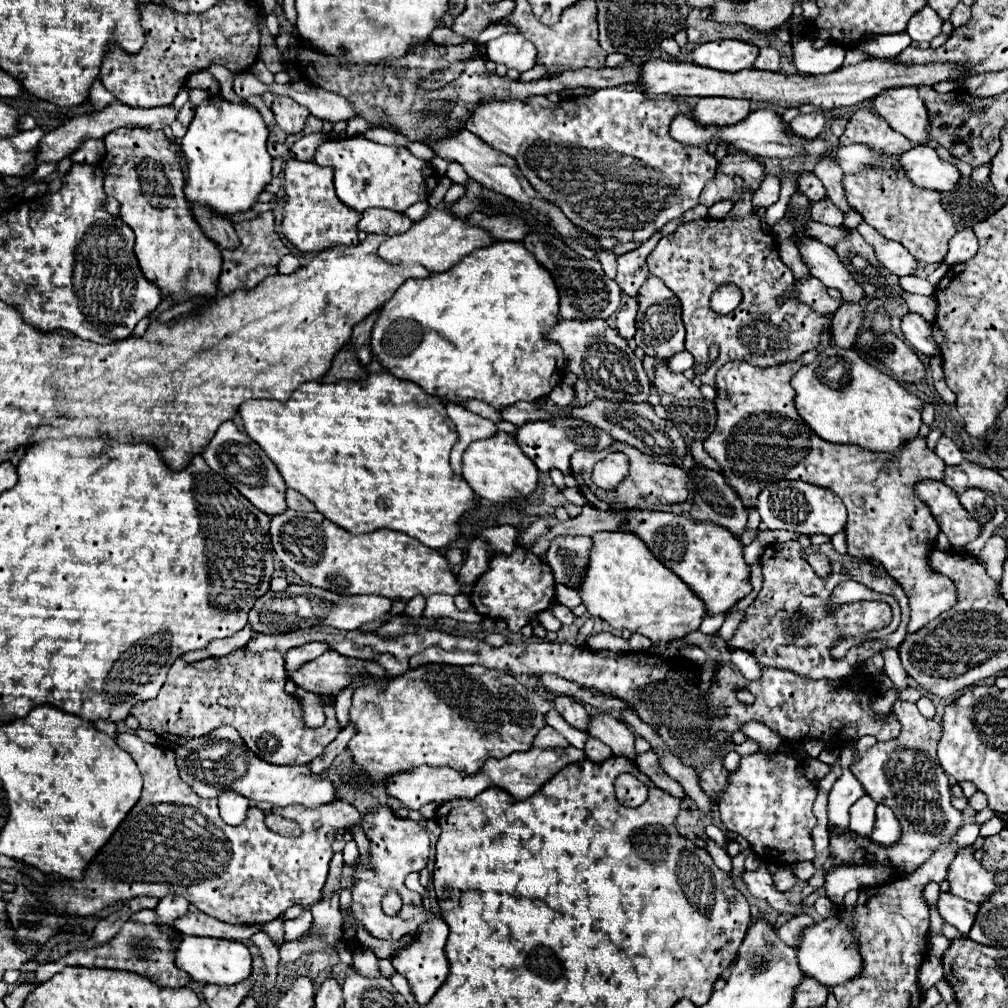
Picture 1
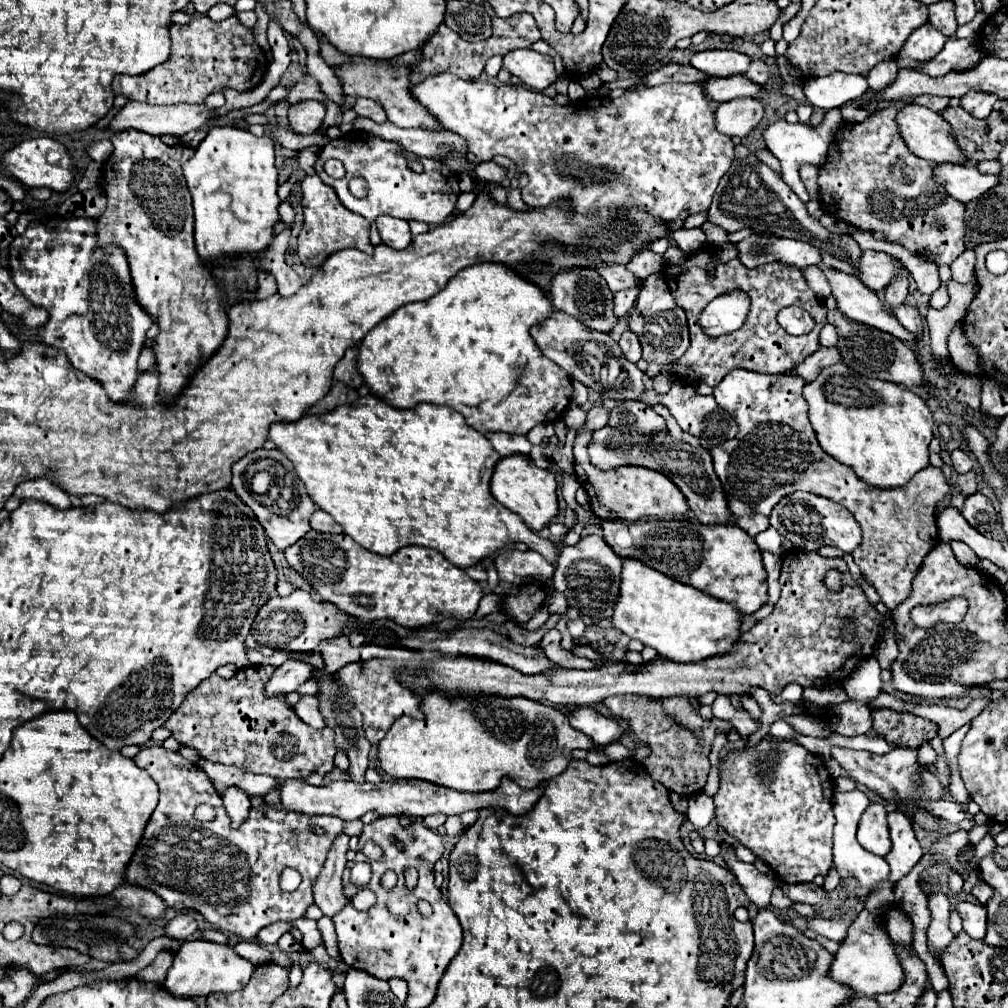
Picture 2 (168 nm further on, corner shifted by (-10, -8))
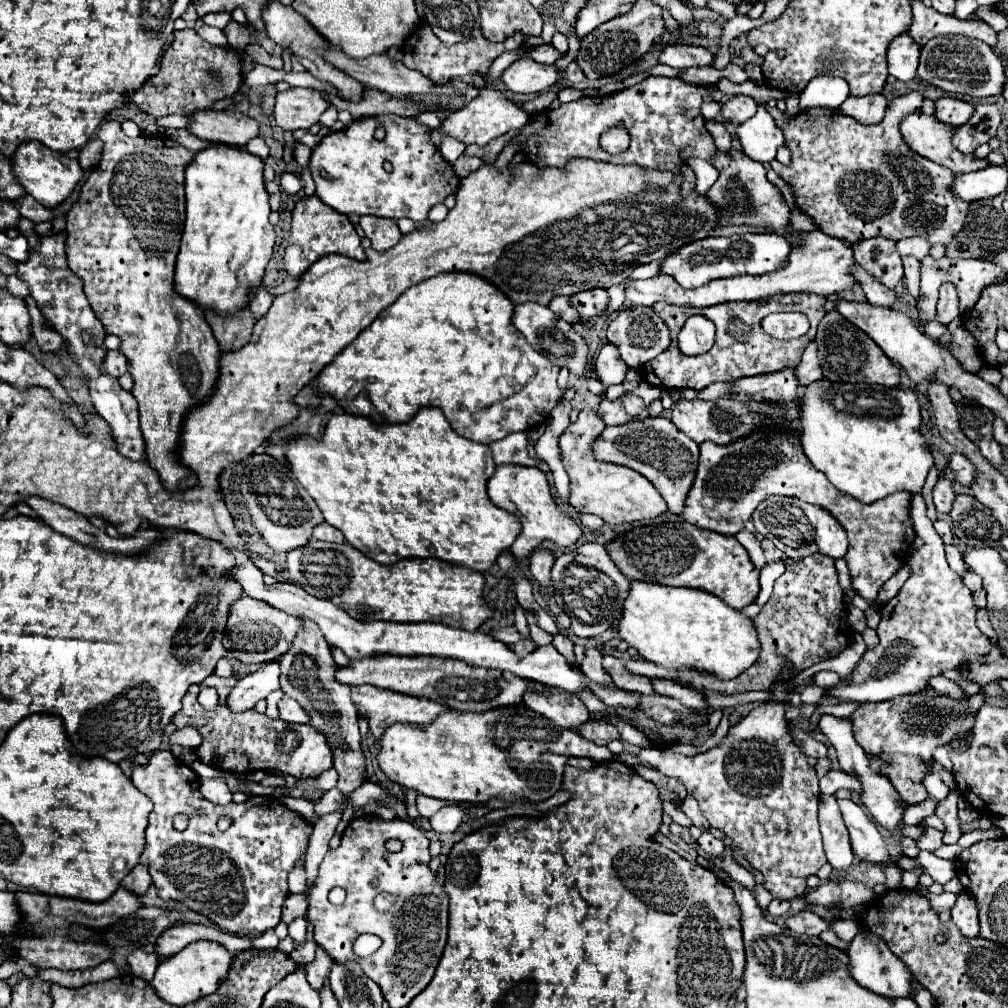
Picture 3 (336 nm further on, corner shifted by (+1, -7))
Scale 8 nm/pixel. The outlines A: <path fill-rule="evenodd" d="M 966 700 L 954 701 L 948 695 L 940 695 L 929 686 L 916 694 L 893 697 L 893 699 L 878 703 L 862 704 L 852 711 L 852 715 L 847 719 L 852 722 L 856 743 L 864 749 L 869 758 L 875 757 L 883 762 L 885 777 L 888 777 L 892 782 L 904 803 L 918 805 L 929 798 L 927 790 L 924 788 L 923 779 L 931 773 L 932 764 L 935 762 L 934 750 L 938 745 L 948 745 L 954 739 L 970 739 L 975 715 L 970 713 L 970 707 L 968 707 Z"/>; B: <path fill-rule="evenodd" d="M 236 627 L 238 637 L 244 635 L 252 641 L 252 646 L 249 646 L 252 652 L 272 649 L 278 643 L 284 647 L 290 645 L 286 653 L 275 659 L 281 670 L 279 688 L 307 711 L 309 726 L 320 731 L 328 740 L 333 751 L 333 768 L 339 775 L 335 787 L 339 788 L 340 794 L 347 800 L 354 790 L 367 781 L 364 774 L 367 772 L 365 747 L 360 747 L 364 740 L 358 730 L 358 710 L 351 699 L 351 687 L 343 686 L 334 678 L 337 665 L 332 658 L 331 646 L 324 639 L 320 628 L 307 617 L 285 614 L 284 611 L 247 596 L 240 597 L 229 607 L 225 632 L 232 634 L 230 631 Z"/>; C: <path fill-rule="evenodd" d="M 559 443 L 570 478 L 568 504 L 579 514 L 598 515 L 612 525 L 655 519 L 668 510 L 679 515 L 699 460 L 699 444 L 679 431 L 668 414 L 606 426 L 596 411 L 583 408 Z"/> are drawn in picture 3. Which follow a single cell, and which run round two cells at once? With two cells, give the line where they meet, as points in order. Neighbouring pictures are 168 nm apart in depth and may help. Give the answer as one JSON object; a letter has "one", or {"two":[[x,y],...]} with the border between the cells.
{"A":"one","B":{"two":[[301,618],[299,628],[295,632],[291,644]]},"C":{"two":[[606,426],[592,444],[594,454],[599,459],[639,472],[658,491],[668,509]]}}

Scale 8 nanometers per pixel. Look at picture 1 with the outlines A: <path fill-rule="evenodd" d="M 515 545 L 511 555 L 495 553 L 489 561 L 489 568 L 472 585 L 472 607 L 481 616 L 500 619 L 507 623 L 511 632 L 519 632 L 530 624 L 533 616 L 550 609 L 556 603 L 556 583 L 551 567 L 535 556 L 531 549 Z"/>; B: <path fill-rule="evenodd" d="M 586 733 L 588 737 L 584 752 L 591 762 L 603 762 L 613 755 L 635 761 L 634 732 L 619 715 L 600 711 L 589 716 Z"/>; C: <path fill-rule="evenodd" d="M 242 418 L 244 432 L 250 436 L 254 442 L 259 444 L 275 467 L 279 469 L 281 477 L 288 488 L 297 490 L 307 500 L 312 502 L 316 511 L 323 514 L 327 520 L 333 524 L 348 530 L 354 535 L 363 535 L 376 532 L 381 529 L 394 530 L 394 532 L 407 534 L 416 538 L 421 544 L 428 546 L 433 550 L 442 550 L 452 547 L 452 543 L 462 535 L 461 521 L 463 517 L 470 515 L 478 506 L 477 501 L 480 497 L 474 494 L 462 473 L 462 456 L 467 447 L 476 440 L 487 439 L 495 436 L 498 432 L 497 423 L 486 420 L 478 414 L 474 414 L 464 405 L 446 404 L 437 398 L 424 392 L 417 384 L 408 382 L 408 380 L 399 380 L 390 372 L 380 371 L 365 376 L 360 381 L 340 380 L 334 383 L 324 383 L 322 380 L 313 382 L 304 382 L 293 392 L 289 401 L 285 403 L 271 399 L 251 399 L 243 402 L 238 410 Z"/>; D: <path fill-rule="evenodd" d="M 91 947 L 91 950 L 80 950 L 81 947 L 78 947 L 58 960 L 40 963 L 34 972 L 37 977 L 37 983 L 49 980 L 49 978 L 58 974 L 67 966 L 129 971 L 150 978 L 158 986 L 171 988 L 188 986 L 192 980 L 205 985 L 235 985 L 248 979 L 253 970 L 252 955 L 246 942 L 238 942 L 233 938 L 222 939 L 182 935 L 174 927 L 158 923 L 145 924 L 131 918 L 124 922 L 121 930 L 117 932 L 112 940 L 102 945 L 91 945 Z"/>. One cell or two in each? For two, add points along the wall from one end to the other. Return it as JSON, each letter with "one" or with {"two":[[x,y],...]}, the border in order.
{"A":"one","B":{"two":[[588,735],[590,734],[600,739],[614,754]]},"C":{"two":[[446,404],[446,413],[457,433],[457,440],[449,454],[449,463],[460,474]]},"D":{"two":[[182,935],[174,951],[174,962],[191,980]]}}

